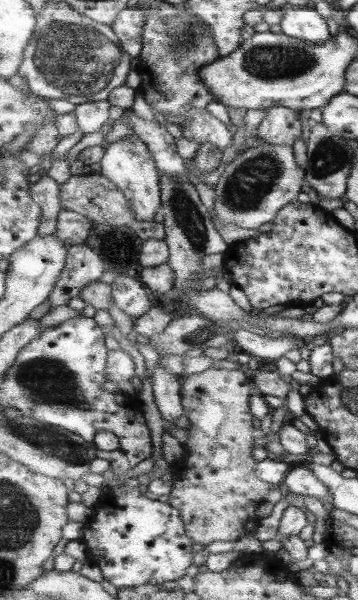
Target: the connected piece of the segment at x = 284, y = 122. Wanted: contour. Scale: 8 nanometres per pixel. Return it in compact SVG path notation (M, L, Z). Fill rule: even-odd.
M277 105L266 110L266 117L255 133L265 143L295 146L305 134L304 116L308 117L307 111Z

